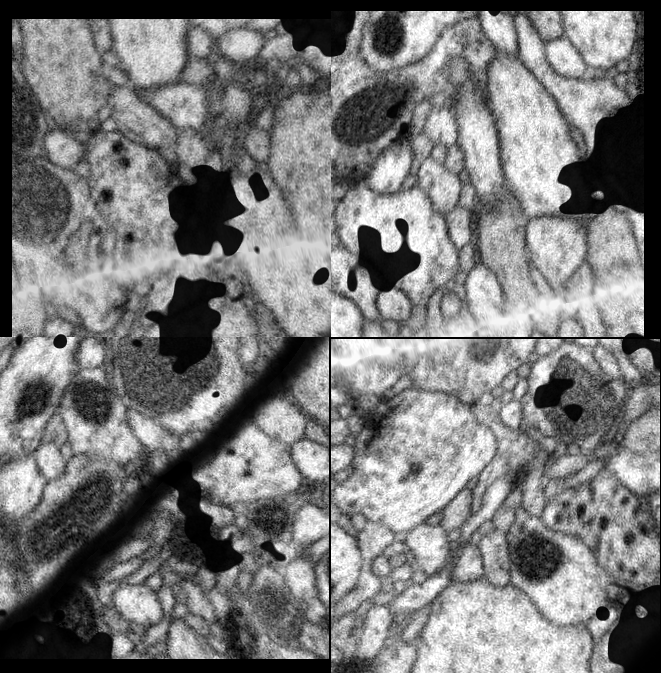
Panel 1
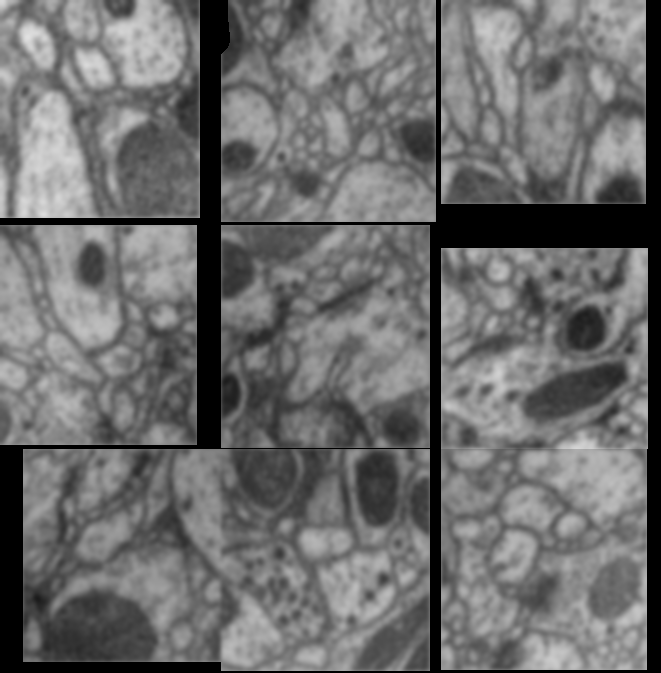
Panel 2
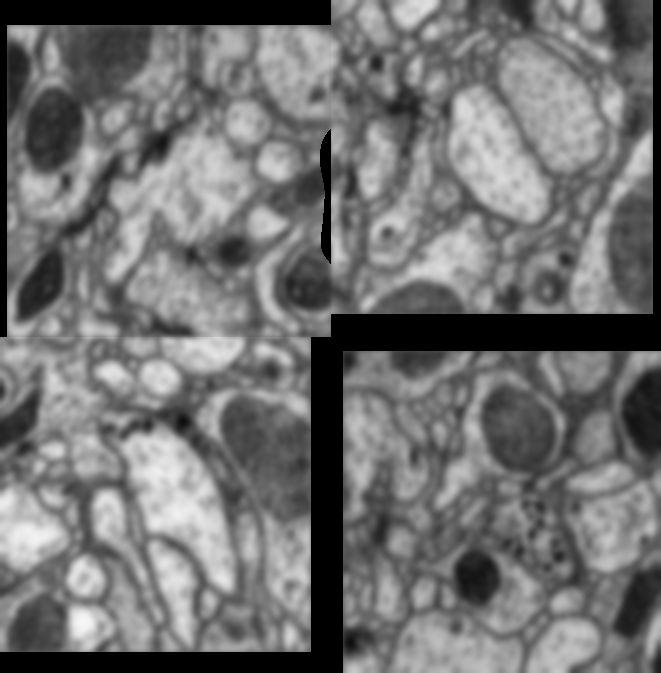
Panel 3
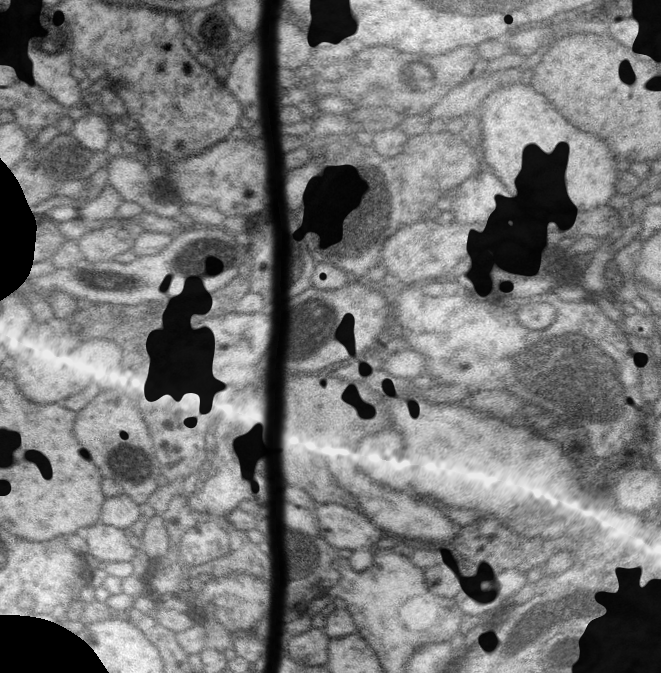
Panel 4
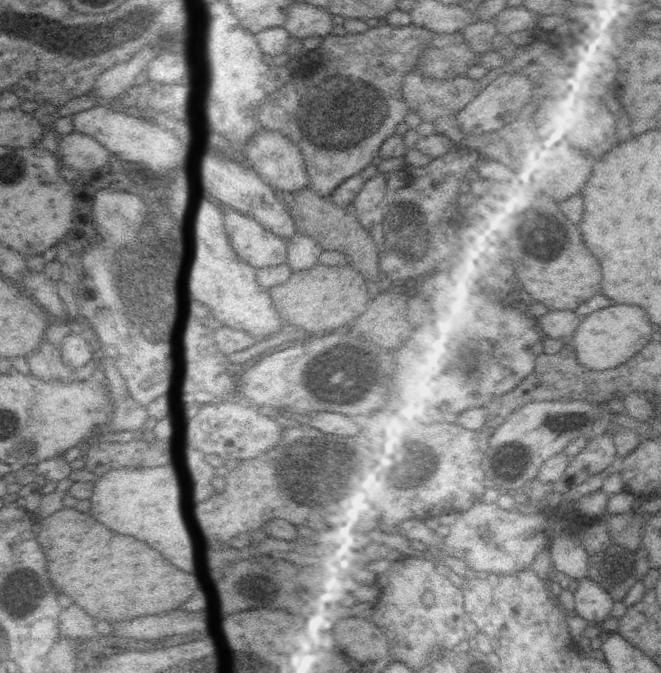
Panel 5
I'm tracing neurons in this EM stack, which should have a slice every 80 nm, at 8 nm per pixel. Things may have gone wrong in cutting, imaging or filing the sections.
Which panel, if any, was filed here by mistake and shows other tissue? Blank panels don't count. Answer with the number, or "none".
none

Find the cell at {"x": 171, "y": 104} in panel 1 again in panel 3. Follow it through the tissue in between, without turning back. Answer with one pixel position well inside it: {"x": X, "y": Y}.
{"x": 441, "y": 27}

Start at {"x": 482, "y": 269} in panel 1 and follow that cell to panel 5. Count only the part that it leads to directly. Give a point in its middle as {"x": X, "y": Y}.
{"x": 275, "y": 160}

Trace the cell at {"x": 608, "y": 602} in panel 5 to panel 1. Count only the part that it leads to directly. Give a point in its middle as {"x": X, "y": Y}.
{"x": 137, "y": 605}

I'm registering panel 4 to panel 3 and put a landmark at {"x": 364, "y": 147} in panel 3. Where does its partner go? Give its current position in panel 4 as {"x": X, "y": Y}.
{"x": 523, "y": 286}

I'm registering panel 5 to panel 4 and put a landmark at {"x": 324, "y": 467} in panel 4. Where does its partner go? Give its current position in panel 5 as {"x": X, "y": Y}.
{"x": 297, "y": 223}

